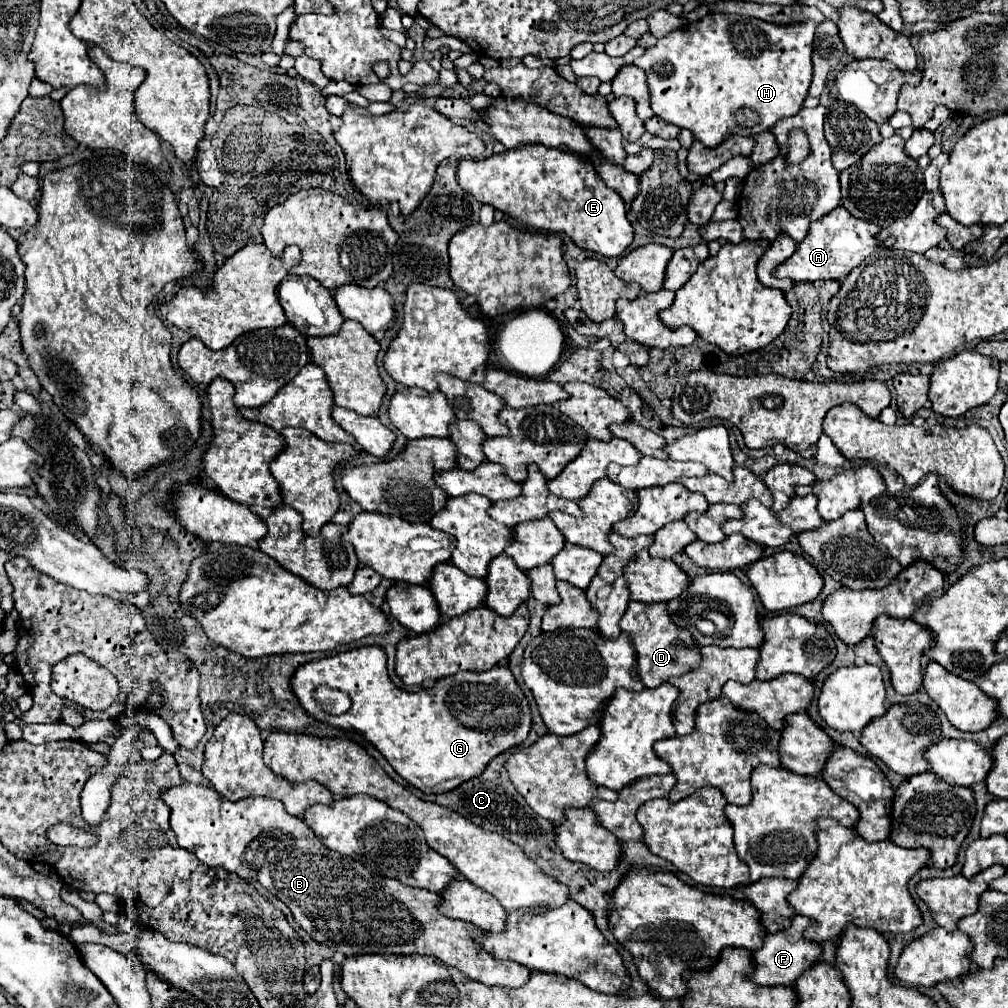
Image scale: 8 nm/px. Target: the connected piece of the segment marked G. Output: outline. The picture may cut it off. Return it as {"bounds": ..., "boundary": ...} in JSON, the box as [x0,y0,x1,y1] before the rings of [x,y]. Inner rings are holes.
{"bounds":[293,646,533,794],"boundary":[[[363,646],[299,666],[293,692],[317,720],[365,734],[405,782],[427,794],[449,792],[481,776],[495,756],[525,742],[533,724],[529,702],[527,698],[523,702],[523,690],[507,666],[479,674],[457,672],[429,690],[403,692],[389,680],[387,656],[379,646]],[[321,684],[347,692],[353,700],[349,712],[341,716],[325,712],[313,696]]]}

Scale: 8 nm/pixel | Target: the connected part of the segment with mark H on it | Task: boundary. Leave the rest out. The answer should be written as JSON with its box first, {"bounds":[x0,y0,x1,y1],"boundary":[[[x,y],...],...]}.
{"bounds":[633,14,815,148],"boundary":[[[707,14],[703,20],[691,22],[689,26],[675,30],[663,38],[657,40],[657,44],[653,48],[649,48],[641,58],[637,58],[633,64],[643,68],[647,72],[647,80],[649,80],[649,88],[651,88],[651,108],[653,112],[679,126],[679,128],[687,128],[693,132],[693,136],[703,142],[709,148],[719,146],[727,136],[731,134],[741,134],[741,136],[749,136],[755,138],[765,130],[771,130],[775,126],[777,120],[787,118],[787,116],[795,116],[805,98],[807,98],[807,90],[811,84],[811,50],[813,50],[813,34],[815,34],[815,24],[793,24],[791,28],[779,28],[777,24],[769,24],[763,20],[755,20],[755,18],[747,18],[747,16],[737,16],[737,14]]]}

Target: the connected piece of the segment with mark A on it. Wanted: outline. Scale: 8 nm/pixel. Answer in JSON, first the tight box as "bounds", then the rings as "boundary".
{"bounds":[773,206,877,282],"boundary":[[[837,206],[829,214],[811,222],[805,240],[797,246],[795,254],[773,270],[777,278],[789,278],[791,282],[815,282],[815,280],[843,280],[847,272],[857,268],[877,248],[877,226],[853,218],[843,206]]]}

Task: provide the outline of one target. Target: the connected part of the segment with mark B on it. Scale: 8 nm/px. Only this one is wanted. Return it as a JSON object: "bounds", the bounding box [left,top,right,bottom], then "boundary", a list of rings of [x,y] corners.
{"bounds":[161,782,531,988],"boundary":[[[183,782],[173,788],[165,788],[161,798],[171,808],[171,830],[177,836],[181,848],[193,852],[203,864],[215,868],[223,866],[229,872],[235,872],[241,878],[259,882],[267,888],[273,896],[283,900],[291,912],[295,922],[311,934],[317,942],[329,946],[333,952],[341,952],[343,956],[353,954],[421,954],[433,956],[441,960],[445,966],[453,966],[463,972],[467,978],[487,984],[487,986],[505,986],[505,988],[519,988],[527,984],[531,970],[527,966],[515,962],[501,962],[493,960],[485,948],[479,944],[479,936],[483,934],[481,928],[467,924],[463,920],[453,920],[439,912],[441,896],[399,884],[397,880],[383,880],[377,874],[371,874],[363,868],[357,860],[349,856],[339,856],[339,852],[331,852],[325,848],[311,828],[285,812],[283,804],[273,798],[243,798],[239,802],[231,802],[219,796],[211,786]]]}

